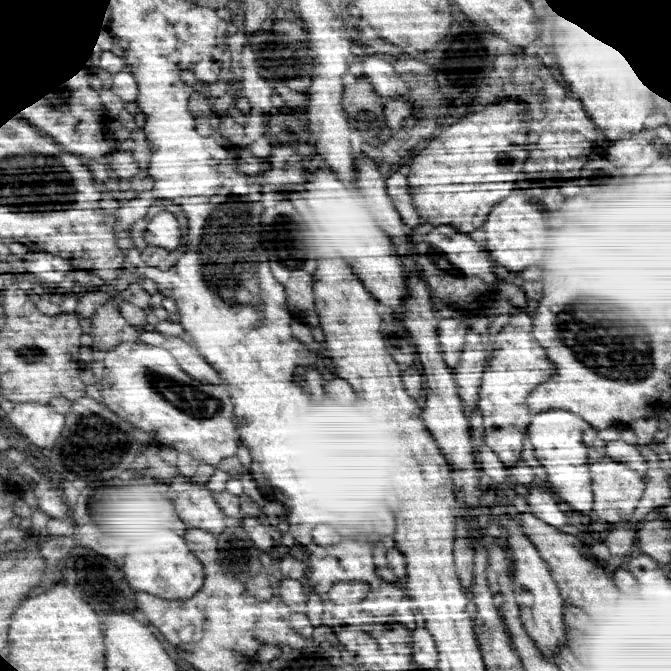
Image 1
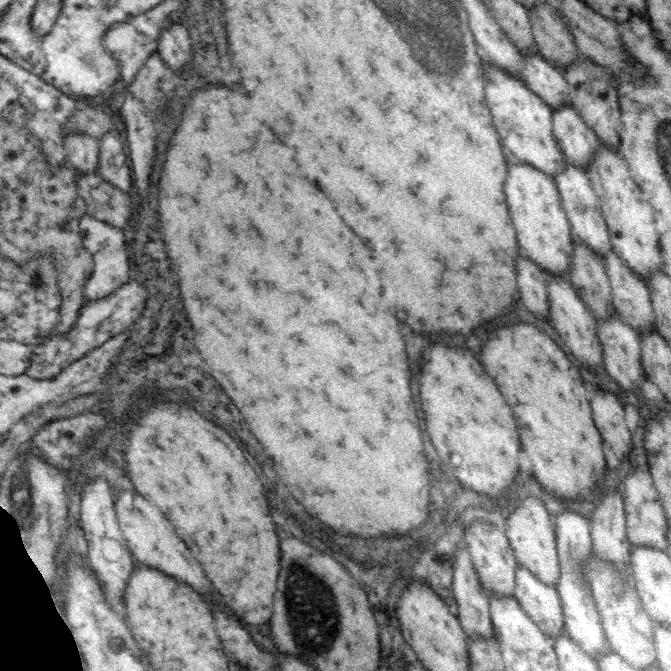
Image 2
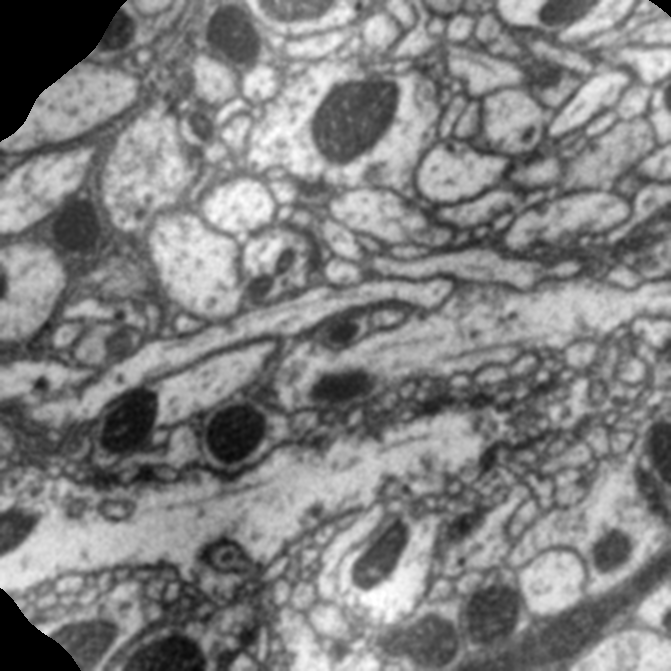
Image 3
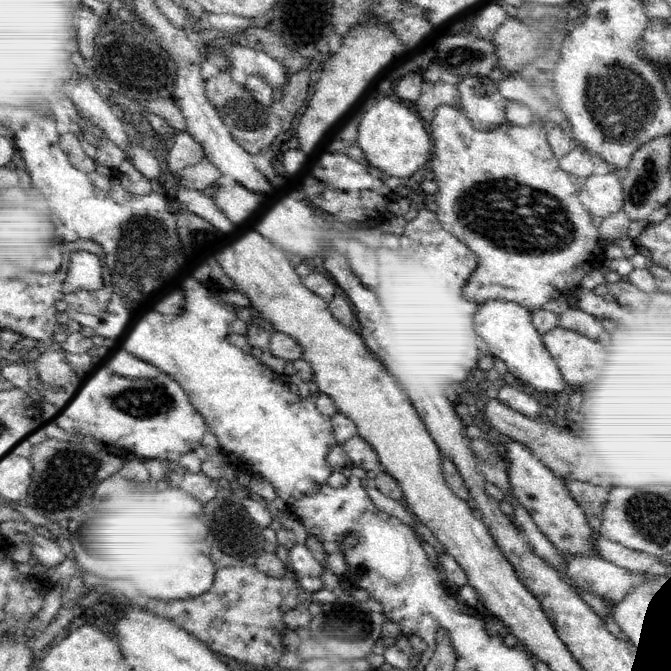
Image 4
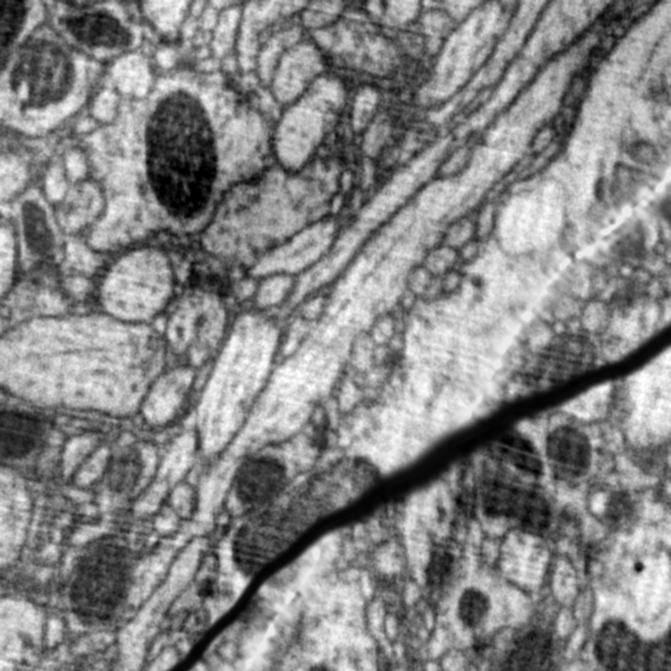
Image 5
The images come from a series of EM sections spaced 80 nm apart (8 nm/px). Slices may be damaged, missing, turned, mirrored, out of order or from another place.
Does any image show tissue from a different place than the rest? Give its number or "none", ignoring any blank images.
2

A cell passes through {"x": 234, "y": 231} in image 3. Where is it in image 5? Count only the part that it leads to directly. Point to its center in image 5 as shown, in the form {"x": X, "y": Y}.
{"x": 138, "y": 286}

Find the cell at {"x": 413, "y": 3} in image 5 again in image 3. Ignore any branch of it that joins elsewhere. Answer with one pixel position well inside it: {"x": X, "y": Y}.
{"x": 634, "y": 100}

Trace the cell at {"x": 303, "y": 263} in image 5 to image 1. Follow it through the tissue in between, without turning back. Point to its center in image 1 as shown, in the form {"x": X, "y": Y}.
{"x": 467, "y": 376}

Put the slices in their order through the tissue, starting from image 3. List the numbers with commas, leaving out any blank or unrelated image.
3, 1, 4, 5

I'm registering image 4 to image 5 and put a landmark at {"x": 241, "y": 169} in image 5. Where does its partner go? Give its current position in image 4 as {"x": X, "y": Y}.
{"x": 492, "y": 275}

